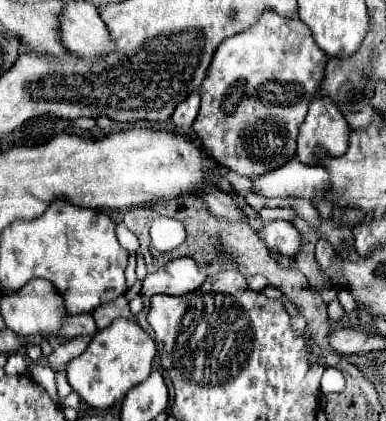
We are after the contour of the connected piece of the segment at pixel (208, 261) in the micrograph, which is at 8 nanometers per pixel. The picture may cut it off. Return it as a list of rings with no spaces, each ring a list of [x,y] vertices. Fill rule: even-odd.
[[[179,198],[179,200],[171,200],[171,202],[159,202],[153,206],[141,206],[141,208],[129,208],[123,214],[123,222],[129,226],[131,232],[137,234],[139,242],[141,242],[141,254],[145,258],[147,264],[147,272],[155,272],[159,266],[163,266],[163,252],[153,250],[151,242],[149,242],[149,226],[157,216],[171,216],[183,222],[185,230],[187,230],[187,240],[175,248],[173,252],[167,252],[165,256],[169,258],[177,258],[177,256],[189,256],[197,262],[199,270],[205,276],[213,276],[215,272],[221,270],[229,270],[235,268],[245,276],[253,276],[253,270],[261,270],[261,274],[265,274],[269,278],[269,284],[273,286],[283,286],[283,288],[305,288],[307,278],[295,270],[295,268],[281,268],[275,258],[271,256],[269,248],[261,242],[257,230],[245,220],[245,222],[231,222],[225,218],[215,218],[211,212],[207,212],[205,202],[197,200],[197,198]]]

